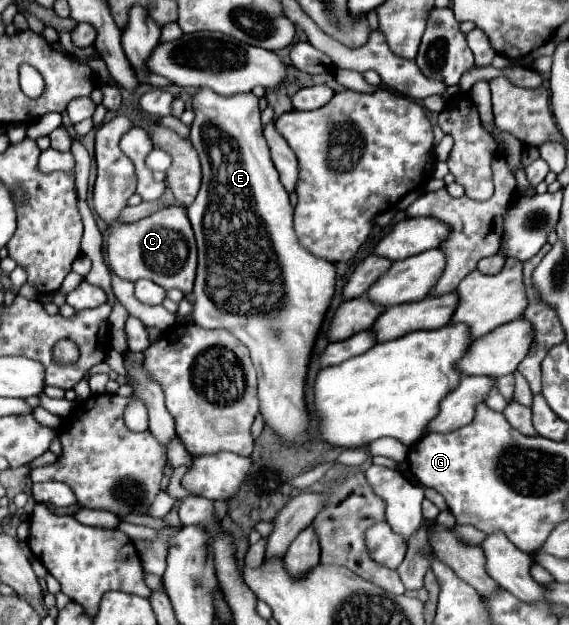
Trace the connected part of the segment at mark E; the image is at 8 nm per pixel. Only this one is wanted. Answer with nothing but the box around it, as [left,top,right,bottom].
[187,88,335,446]

